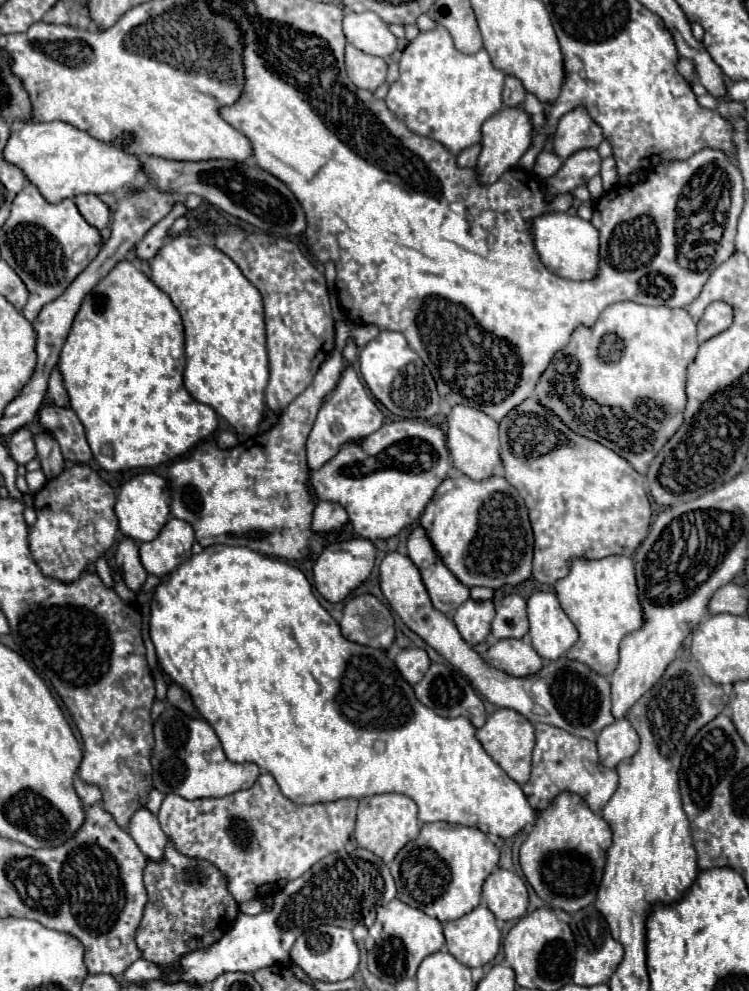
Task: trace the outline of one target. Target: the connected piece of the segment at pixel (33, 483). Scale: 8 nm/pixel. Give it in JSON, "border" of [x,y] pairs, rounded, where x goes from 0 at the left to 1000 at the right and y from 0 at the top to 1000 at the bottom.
{"border":[[[43,475],[43,477],[35,477],[35,485],[37,485],[37,495],[51,497],[51,493],[56,493],[56,489],[61,489],[64,483],[56,475]]]}

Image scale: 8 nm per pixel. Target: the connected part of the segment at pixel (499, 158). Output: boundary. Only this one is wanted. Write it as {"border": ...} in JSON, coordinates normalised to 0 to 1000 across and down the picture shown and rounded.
{"border":[[[697,108],[670,110],[660,118],[654,118],[644,126],[644,152],[641,152],[641,158],[636,164],[638,185],[652,187],[652,185],[665,183],[673,173],[678,173],[681,169],[686,169],[694,162],[694,158],[705,152],[708,144],[710,144],[710,126],[708,126],[705,116],[697,112]]]}

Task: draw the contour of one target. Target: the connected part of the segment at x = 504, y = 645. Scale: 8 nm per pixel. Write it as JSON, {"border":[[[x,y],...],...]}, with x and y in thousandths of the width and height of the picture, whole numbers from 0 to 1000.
{"border":[[[668,645],[649,657],[649,669],[686,683],[713,681],[724,675],[724,665],[710,651],[694,645]]]}

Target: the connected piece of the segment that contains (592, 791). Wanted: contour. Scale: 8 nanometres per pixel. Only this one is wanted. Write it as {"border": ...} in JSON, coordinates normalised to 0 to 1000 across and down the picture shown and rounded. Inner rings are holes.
{"border":[[[716,730],[713,734],[716,734],[716,754],[710,760],[710,782],[705,790],[697,794],[705,810],[716,818],[724,818],[748,800],[761,798],[774,802],[793,820],[801,820],[825,794],[822,776],[809,776],[806,772],[801,772],[793,748],[769,744],[753,736],[729,730]]]}

